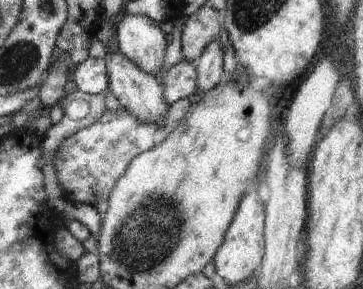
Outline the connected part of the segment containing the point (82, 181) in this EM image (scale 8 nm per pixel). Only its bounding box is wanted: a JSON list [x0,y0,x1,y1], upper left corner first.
[54,108,157,206]

